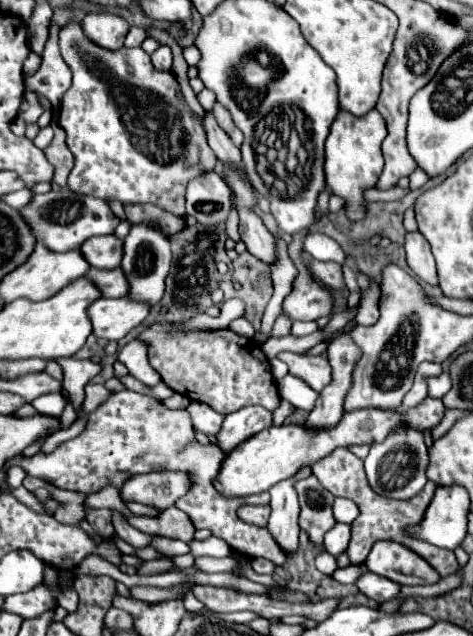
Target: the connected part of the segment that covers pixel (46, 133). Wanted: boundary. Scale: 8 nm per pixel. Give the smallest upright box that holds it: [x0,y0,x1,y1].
[33,125,53,149]

